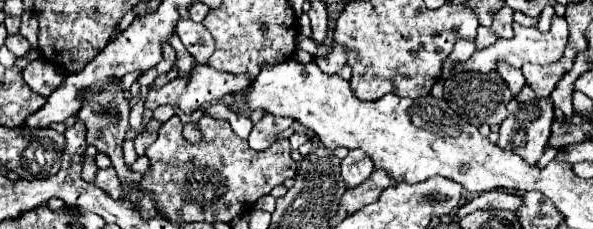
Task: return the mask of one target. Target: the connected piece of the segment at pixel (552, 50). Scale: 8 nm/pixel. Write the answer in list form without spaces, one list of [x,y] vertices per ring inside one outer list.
[[[553,16],[551,18],[551,30],[549,32],[541,32],[537,28],[525,28],[521,24],[513,24],[513,30],[515,30],[515,36],[511,40],[505,40],[505,38],[499,38],[493,46],[485,48],[485,50],[477,50],[467,62],[463,64],[457,64],[457,68],[453,72],[465,72],[465,70],[475,70],[475,72],[491,72],[495,70],[497,62],[503,60],[507,64],[511,64],[513,68],[521,68],[523,64],[551,64],[551,62],[557,62],[561,60],[563,56],[563,50],[565,50],[565,44],[567,44],[567,22],[565,18],[559,18],[559,16]]]

